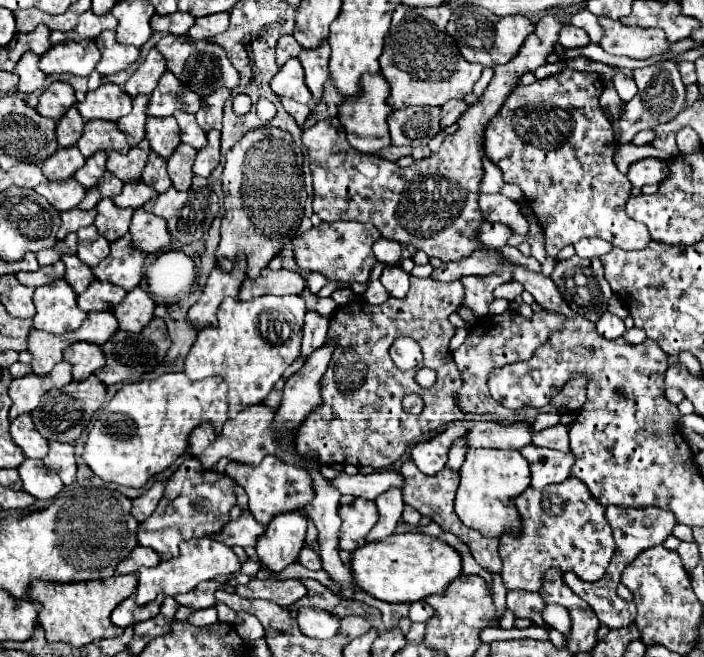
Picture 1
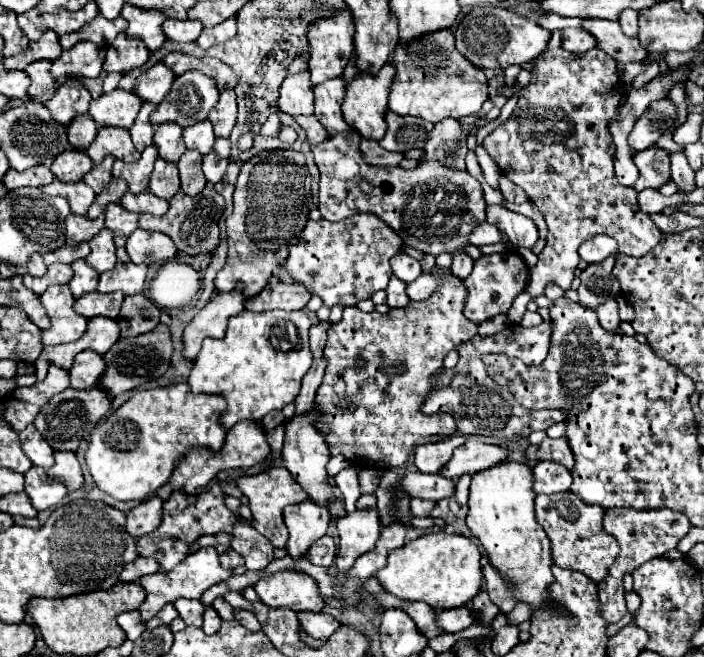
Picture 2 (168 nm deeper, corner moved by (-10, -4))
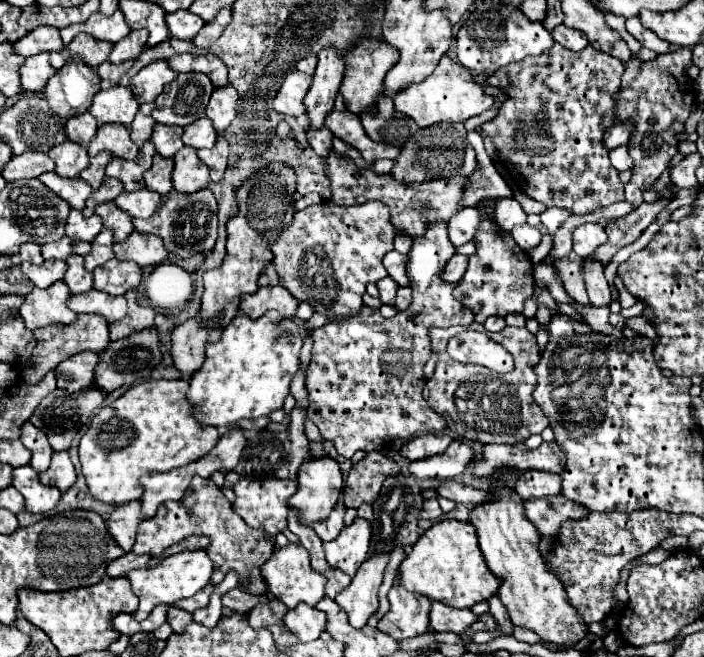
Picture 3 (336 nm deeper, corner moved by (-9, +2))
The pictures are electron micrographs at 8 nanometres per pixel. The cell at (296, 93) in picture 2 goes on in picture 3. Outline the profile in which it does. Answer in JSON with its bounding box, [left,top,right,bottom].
[273,71,311,117]

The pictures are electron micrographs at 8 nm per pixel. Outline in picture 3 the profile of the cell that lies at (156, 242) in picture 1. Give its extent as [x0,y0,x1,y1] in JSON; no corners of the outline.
[113,231,167,267]

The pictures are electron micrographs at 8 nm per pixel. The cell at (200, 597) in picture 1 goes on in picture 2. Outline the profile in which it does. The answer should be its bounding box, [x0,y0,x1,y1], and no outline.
[174,599,204,627]

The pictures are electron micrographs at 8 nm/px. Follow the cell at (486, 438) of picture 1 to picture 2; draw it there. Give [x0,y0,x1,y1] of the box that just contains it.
[440,439,510,479]

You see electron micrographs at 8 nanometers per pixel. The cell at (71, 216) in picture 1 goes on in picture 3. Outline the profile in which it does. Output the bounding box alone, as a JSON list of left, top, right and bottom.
[65,209,103,241]

